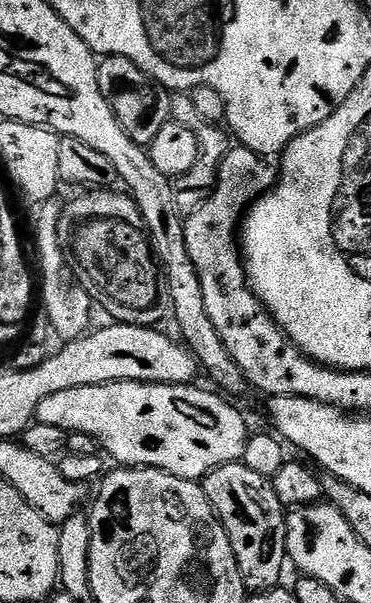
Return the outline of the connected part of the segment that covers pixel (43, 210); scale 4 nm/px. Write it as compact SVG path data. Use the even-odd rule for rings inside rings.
M54 202L42 204L38 208L39 220L35 223L35 239L39 242L39 267L43 270L43 283L41 279L41 303L43 299L45 312L48 315L50 330L60 335L60 340L70 341L88 334L91 323L91 307L93 299L86 290L74 291L67 287L63 280L63 259L65 260L65 247L59 238L61 226L61 211Z

